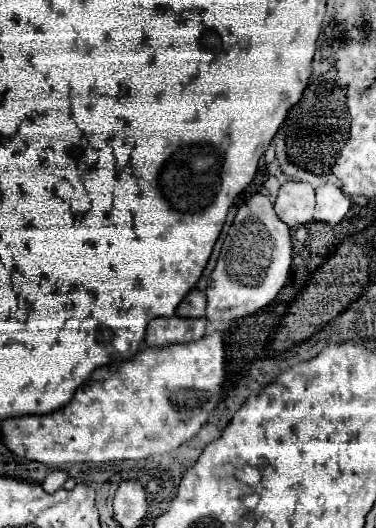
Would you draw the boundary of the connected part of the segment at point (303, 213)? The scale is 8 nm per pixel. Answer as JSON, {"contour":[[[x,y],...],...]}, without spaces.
{"contour":[[[294,179],[284,181],[276,195],[276,213],[290,229],[312,221],[312,213],[314,213],[312,185]]]}

